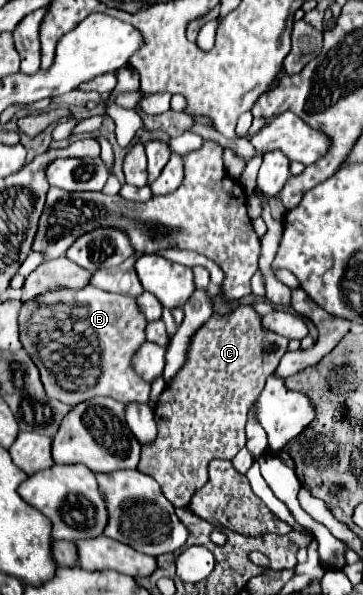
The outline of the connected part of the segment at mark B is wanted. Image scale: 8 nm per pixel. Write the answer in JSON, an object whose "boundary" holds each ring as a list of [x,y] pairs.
{"boundary":[[[56,287],[40,293],[20,307],[20,341],[40,369],[46,393],[68,405],[94,397],[112,397],[120,403],[150,399],[150,383],[130,367],[132,353],[144,343],[146,319],[128,295],[96,287]]]}

